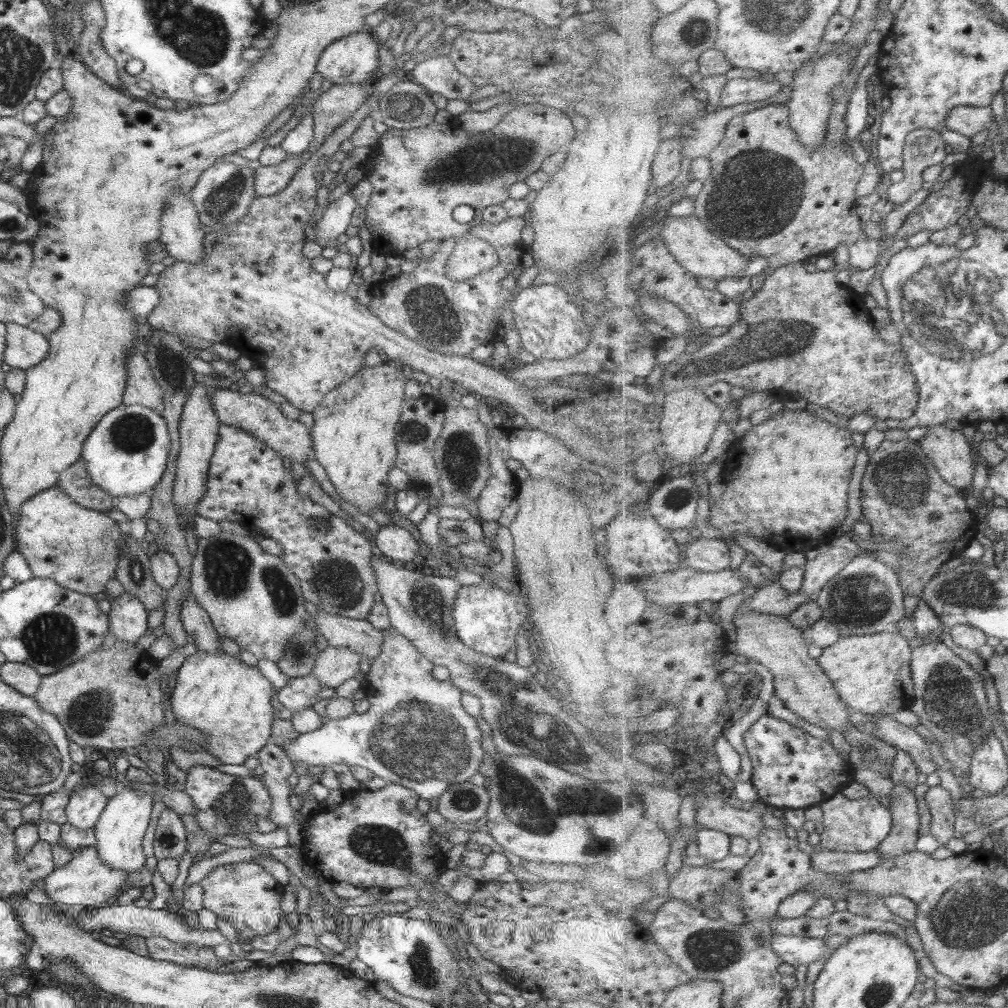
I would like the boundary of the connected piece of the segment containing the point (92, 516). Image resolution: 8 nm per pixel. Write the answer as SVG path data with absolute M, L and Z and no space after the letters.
M53 486L22 502L18 514L14 548L24 558L32 578L50 579L61 588L83 595L103 593L106 584L115 580L123 533L105 512L85 509Z

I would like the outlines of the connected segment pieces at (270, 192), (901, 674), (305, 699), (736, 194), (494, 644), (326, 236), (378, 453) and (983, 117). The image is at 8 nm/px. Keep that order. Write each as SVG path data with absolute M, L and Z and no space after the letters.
M288 155L278 165L253 165L254 189L257 197L273 196L281 192L298 171L300 155Z
M899 631L865 636L843 636L833 646L823 649L817 658L835 684L844 702L867 716L877 713L892 715L901 708L911 710L916 683L912 677L913 648Z
M313 675L286 678L285 686L276 691L277 700L291 712L305 710L311 708L314 696L321 688L320 680Z
M771 103L735 116L729 122L725 138L709 156L713 172L694 197L693 214L735 250L751 258L765 258L769 269L802 263L812 256L821 257L839 244L846 246L849 252L847 266L861 271L874 268L881 255L883 237L867 238L858 215L856 188L864 175L864 165L855 160L851 148L843 141L834 145L827 139L816 149L806 147L789 124L789 116L787 104Z
M479 582L472 586L459 586L453 600L452 619L458 639L466 647L495 658L503 658L505 652L515 646L515 634L523 621L529 621L529 602L515 582L510 593L493 584Z
M350 192L341 193L337 200L330 202L315 226L317 239L313 242L325 248L327 240L333 240L339 234L343 234L349 226L349 218L355 207L355 200Z
M385 361L374 366L364 366L355 376L324 394L321 402L310 412L313 425L308 433L312 440L312 454L329 477L337 495L361 515L383 506L388 496L390 487L387 483L387 473L394 466L396 458L395 423L405 398L403 384L407 378L406 371L395 363Z
M957 106L947 118L947 127L971 137L985 128L993 127L993 110L990 107Z

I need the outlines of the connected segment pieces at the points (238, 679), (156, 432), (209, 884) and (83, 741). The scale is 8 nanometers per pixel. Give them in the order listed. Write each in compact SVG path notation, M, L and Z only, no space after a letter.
M196 651L177 669L177 677L169 700L175 720L183 726L195 728L206 738L203 750L222 764L242 764L247 757L255 757L256 752L271 740L270 729L275 719L274 709L271 707L273 690L271 682L261 675L257 667L249 666L226 653Z
M141 404L119 405L106 412L83 441L80 460L89 481L115 499L151 490L167 465L170 438L164 418Z
M242 861L229 863L212 868L209 873L198 882L202 892L202 908L213 912L217 919L223 918L229 922L238 935L237 943L247 944L255 937L272 935L277 929L280 912L280 886L278 879L271 871L266 871L261 865Z
M107 630L95 652L83 656L56 673L43 675L39 688L32 697L45 712L55 716L67 738L85 751L91 748L99 751L104 748L134 751L143 742L148 742L148 737L153 736L159 726L163 727L165 724L161 703L164 695L159 689L163 684L155 669L155 662L145 652L140 653L135 649L135 641L122 641Z

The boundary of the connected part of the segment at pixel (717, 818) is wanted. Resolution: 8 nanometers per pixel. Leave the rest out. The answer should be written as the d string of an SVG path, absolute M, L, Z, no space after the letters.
M707 796L697 801L695 808L700 826L750 839L758 838L761 830L766 827L761 814L769 807L764 802L757 801L755 806L747 811L740 809L738 805L733 808L721 798Z

